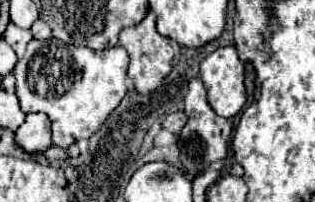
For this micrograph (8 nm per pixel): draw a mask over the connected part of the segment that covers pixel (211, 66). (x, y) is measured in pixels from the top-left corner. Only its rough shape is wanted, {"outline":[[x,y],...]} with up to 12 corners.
{"outline":[[236,48],[214,50],[200,64],[208,102],[232,118],[246,102]]}

